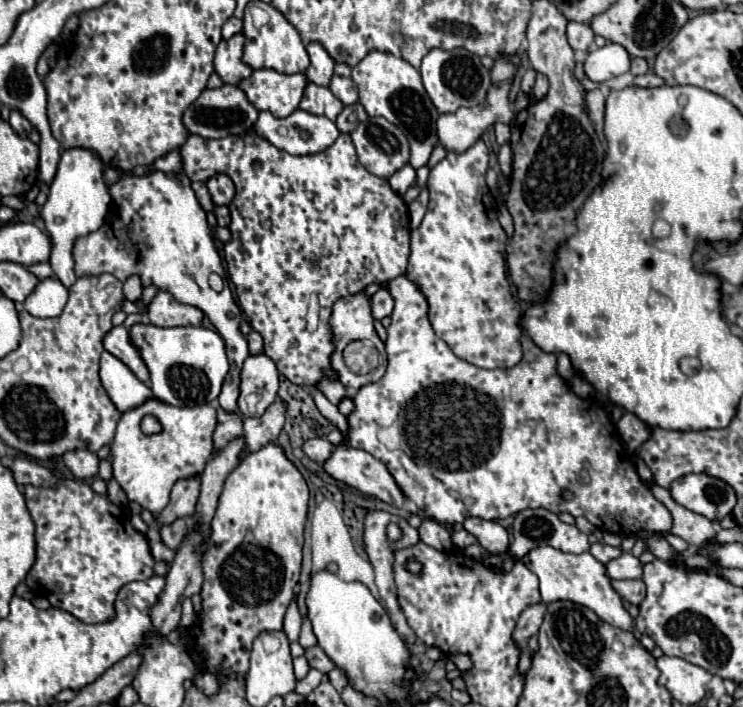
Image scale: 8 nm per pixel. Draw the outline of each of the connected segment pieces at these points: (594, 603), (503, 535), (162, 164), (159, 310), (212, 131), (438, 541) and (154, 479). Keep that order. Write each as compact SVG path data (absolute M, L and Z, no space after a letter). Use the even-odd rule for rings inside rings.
M536 547L532 551L528 551L528 555L524 555L524 565L534 571L540 579L540 595L544 603L552 603L552 601L572 601L578 605L584 605L588 609L592 609L600 619L604 619L606 623L632 631L632 617L628 615L628 611L622 605L620 595L614 591L608 575L606 575L606 567L596 561L590 553L564 553L564 551L556 551L554 547Z
M468 517L464 521L464 529L474 535L480 543L480 547L484 547L486 551L500 555L506 553L510 547L510 537L508 531L496 523L496 521L486 521L486 519L478 519L478 517Z
M179 149L173 150L166 156L157 159L153 167L165 173L183 172Z
M160 291L148 305L148 319L158 327L180 327L180 325L200 325L204 313L194 305L178 303L170 293Z
M222 85L218 89L204 89L200 99L184 111L184 127L188 127L190 133L200 135L204 139L220 139L228 135L240 135L254 127L258 119L258 109L250 105L246 95L236 85Z
M424 519L422 525L420 525L420 529L418 529L418 533L420 533L420 539L426 545L430 545L430 547L434 547L438 551L448 551L452 547L450 533L442 525L438 525L436 521L432 521L432 519Z
M148 399L140 407L134 407L126 413L122 413L122 419L118 421L114 441L110 445L110 455L112 455L112 469L114 469L114 479L118 485L126 491L130 501L136 501L142 509L148 511L162 511L168 505L170 499L170 489L172 485L182 479L182 477L192 477L196 473L204 471L206 461L212 457L212 431L216 429L216 409L212 405L200 405L200 407L172 407L166 405L158 399ZM144 415L154 415L162 423L162 433L156 435L144 435L140 431L140 421Z

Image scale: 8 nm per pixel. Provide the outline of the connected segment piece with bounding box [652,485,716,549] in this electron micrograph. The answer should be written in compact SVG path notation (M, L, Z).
M652 485L652 493L656 495L656 499L660 499L660 503L664 503L664 507L668 507L674 525L670 529L670 533L682 537L690 547L702 547L708 543L710 537L714 537L714 523L710 519L704 519L702 515L696 515L694 511L688 511L686 507L680 507L672 497L670 491L658 485Z

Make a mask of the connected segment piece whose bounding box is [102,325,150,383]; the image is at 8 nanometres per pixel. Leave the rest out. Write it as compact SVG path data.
M114 325L108 335L104 335L102 345L108 353L116 355L116 359L120 359L140 381L148 383L148 369L138 353L138 349L132 345L130 337L128 337L128 329L124 325Z

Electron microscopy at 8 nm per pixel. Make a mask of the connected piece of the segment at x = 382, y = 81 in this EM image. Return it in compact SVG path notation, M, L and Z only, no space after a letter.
M370 51L356 67L352 67L352 81L358 85L360 103L370 117L386 117L390 123L394 123L406 133L412 151L410 165L414 169L426 165L432 149L438 145L436 119L440 113L424 91L420 71L404 59L394 57L392 53Z

